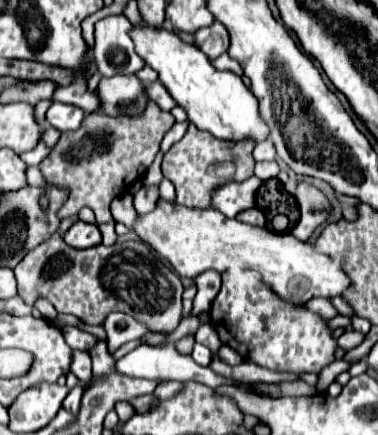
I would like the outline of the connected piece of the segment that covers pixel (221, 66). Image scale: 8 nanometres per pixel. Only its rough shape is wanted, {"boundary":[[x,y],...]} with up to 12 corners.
{"boundary":[[227,53],[211,59],[219,71],[243,75],[241,65]]}

